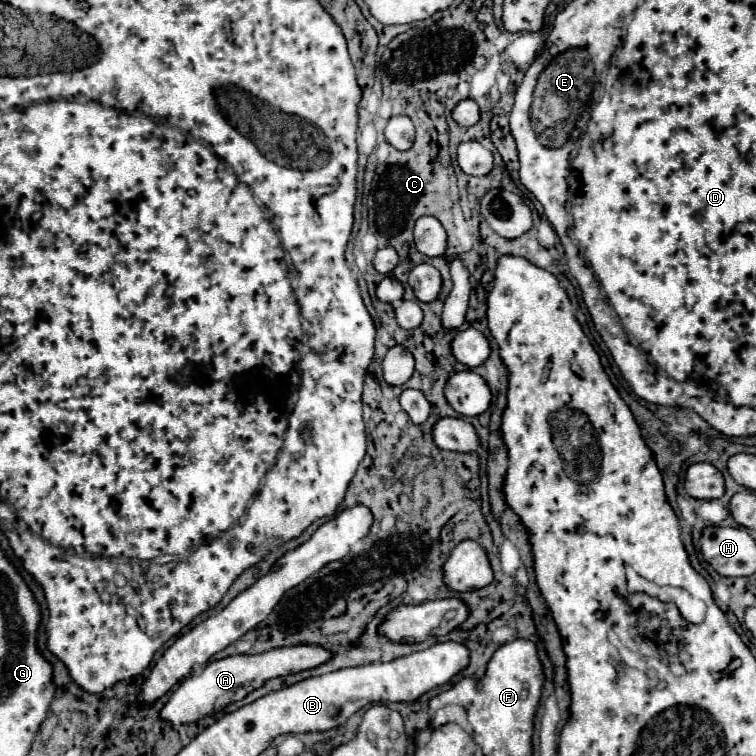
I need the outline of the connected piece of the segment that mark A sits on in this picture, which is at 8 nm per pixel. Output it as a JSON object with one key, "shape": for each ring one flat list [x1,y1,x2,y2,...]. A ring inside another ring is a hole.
{"shape":[[303,644,303,646,293,646,293,648,275,648,263,654,255,654,255,656,229,656,223,660,213,660,199,674,191,674,179,684,179,688,171,694,167,704,161,708,159,716,173,724,187,724,205,716,213,716,219,710,223,710,227,704,237,702,245,698,249,692,257,690,265,680,315,668,327,662,329,656,331,654,321,646]]}

